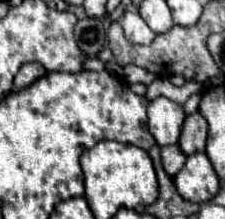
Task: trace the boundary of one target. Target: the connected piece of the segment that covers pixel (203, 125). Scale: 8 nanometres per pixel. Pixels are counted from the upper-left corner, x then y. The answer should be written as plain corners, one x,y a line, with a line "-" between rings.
201,112
189,114
183,124
183,132
179,138
179,146
185,154
195,154
195,152
205,152
205,140
207,140
207,120
201,116

